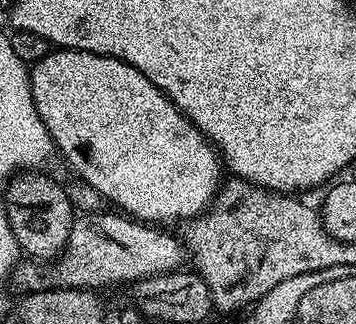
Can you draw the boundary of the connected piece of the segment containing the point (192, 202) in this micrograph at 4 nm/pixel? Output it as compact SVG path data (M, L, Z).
M66 48L48 49L44 58L30 63L29 77L31 79L31 91L33 92L33 104L45 124L45 128L51 134L51 140L56 151L63 153L63 158L76 170L82 181L89 183L99 194L100 199L119 205L118 209L134 219L147 224L159 224L155 222L169 222L177 218L190 220L201 214L209 206L217 192L219 182L219 170L221 171L221 159L214 146L203 137L203 133L196 126L192 126L184 114L165 97L137 68L133 68L128 62L120 58L110 58L104 54L94 54L88 50L69 50Z

